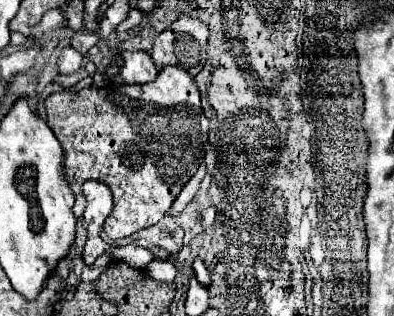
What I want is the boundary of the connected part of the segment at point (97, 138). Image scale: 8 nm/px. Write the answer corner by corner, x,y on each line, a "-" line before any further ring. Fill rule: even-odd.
165,66
157,78
149,84
123,84
117,88
65,88
47,96
45,100
47,124
55,132
63,148
63,174
69,188
75,194
73,214
81,218
83,214
83,192
81,184
85,180
97,180
109,186
113,194
113,212
103,224
103,232
111,240
121,240
157,224
165,212
175,202
177,194
185,182
197,172
199,162
205,154
203,144
207,142
209,122
203,114
199,90
195,80
177,66

